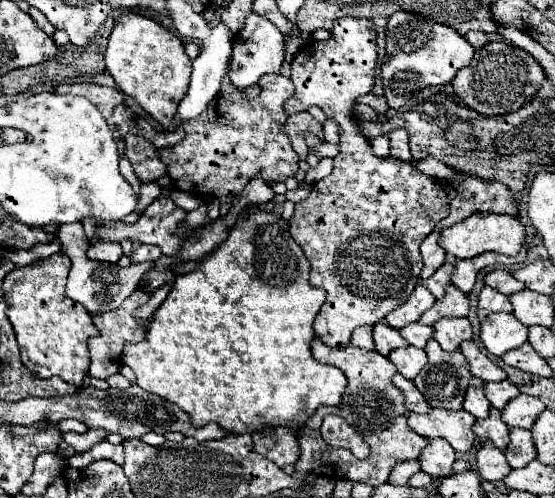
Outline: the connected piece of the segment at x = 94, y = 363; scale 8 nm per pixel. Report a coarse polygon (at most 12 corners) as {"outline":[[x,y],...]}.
{"outline":[[136,288],[118,310],[94,314],[100,330],[88,340],[90,376],[120,370],[126,342],[146,338],[134,312],[150,300]]}

